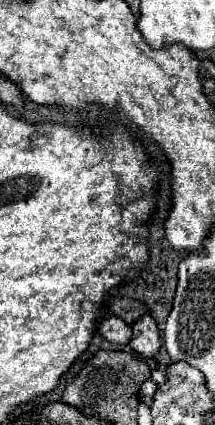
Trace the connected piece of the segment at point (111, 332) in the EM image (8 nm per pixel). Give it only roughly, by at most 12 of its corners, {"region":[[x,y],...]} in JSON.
{"region":[[116,315],[98,323],[98,331],[112,343],[130,341],[130,325]]}

